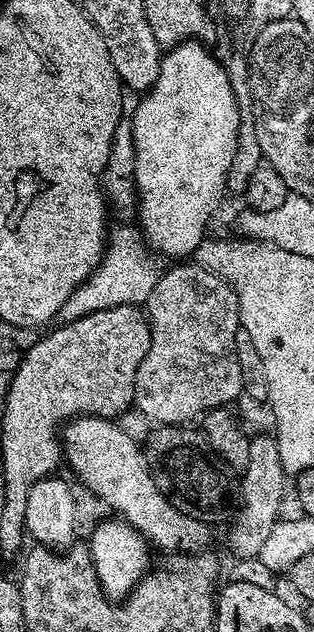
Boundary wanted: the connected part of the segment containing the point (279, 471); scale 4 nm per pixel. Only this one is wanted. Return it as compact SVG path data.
M255 435L248 445L250 458L239 479L239 506L232 520L233 528L229 531L229 547L236 558L258 558L263 541L270 536L278 519L282 518L281 501L285 495L287 476L279 460L277 440L274 436Z

